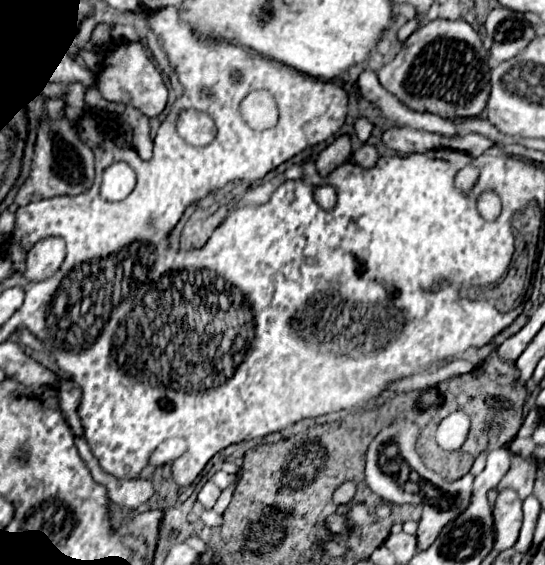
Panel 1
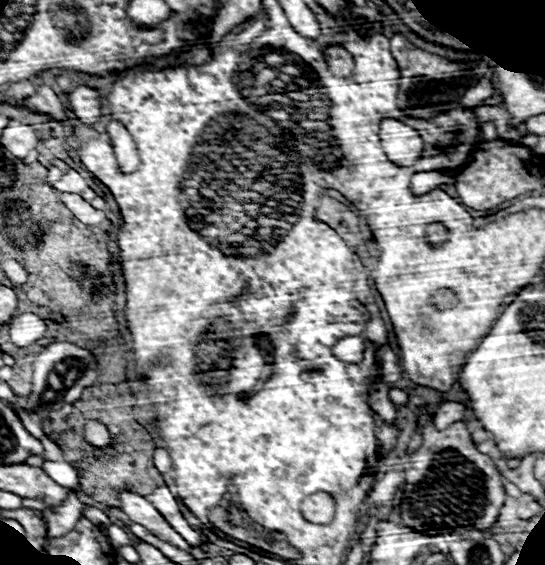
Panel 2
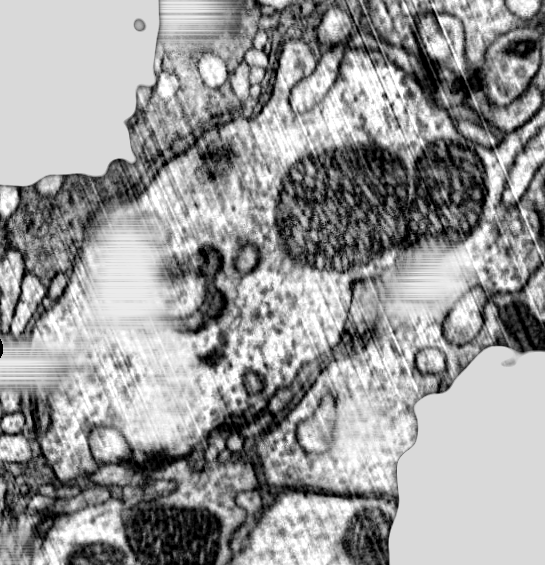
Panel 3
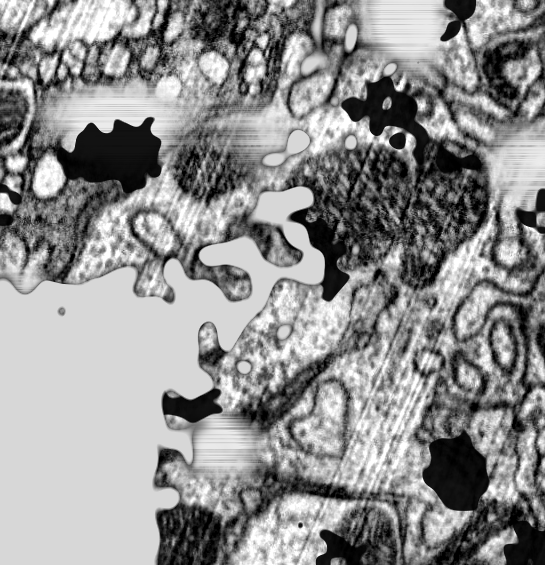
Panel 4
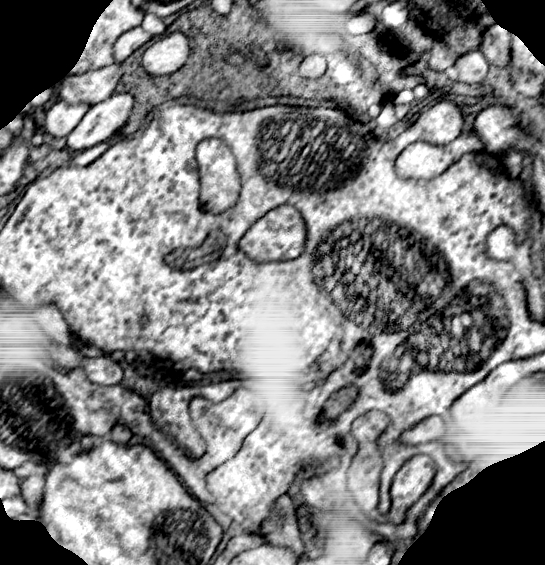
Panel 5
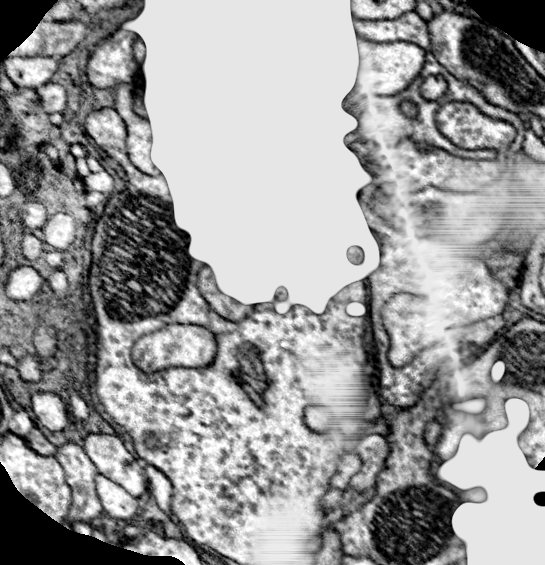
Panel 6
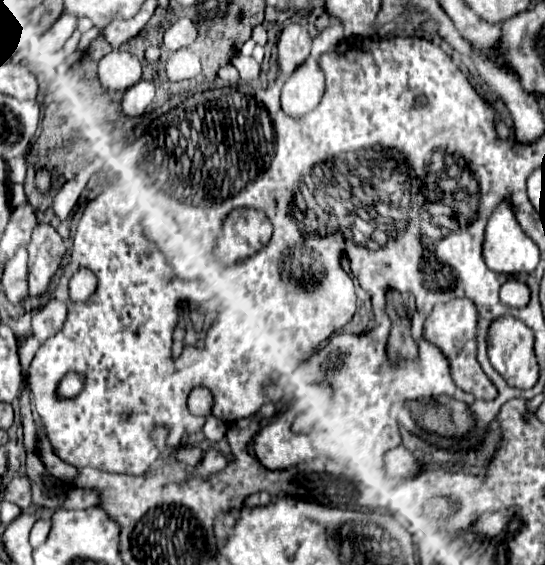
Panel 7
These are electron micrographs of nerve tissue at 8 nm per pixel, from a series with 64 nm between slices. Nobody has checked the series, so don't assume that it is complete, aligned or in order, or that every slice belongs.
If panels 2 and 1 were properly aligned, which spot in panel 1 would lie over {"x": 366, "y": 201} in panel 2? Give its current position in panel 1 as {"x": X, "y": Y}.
{"x": 177, "y": 204}

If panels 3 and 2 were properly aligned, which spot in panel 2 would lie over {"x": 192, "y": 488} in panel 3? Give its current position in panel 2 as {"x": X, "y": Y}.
{"x": 409, "y": 456}

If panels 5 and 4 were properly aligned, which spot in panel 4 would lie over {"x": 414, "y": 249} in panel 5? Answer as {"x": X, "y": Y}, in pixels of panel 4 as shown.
{"x": 360, "y": 166}

